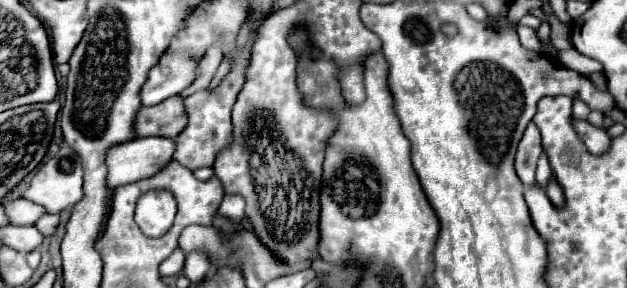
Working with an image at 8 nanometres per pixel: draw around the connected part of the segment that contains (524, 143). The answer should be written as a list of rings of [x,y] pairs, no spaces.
[[[530,122],[518,144],[516,158],[514,158],[514,168],[522,184],[534,184],[534,174],[536,174],[536,164],[540,154],[542,154],[540,130],[534,122]]]

